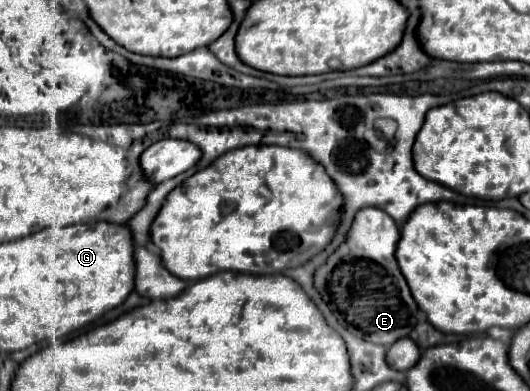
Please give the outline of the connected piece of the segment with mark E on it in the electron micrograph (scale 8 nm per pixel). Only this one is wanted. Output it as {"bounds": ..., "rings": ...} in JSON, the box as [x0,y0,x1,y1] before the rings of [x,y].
{"bounds":[313,207,419,347],"rings":[[[363,207],[357,211],[345,241],[313,275],[315,289],[339,323],[355,337],[385,347],[397,339],[409,337],[419,311],[395,261],[397,241],[399,229],[395,221],[377,207]]]}

